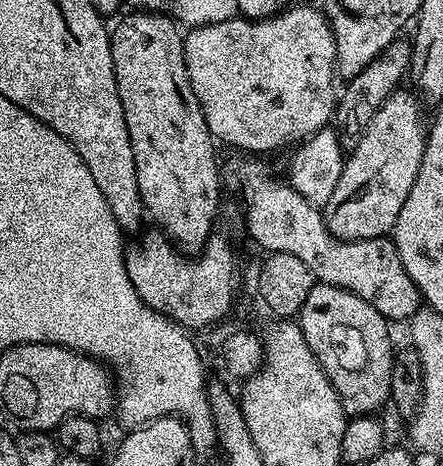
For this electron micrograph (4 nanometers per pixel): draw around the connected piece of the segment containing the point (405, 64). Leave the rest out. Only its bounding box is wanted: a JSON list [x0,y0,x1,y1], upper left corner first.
[333,40,410,152]

